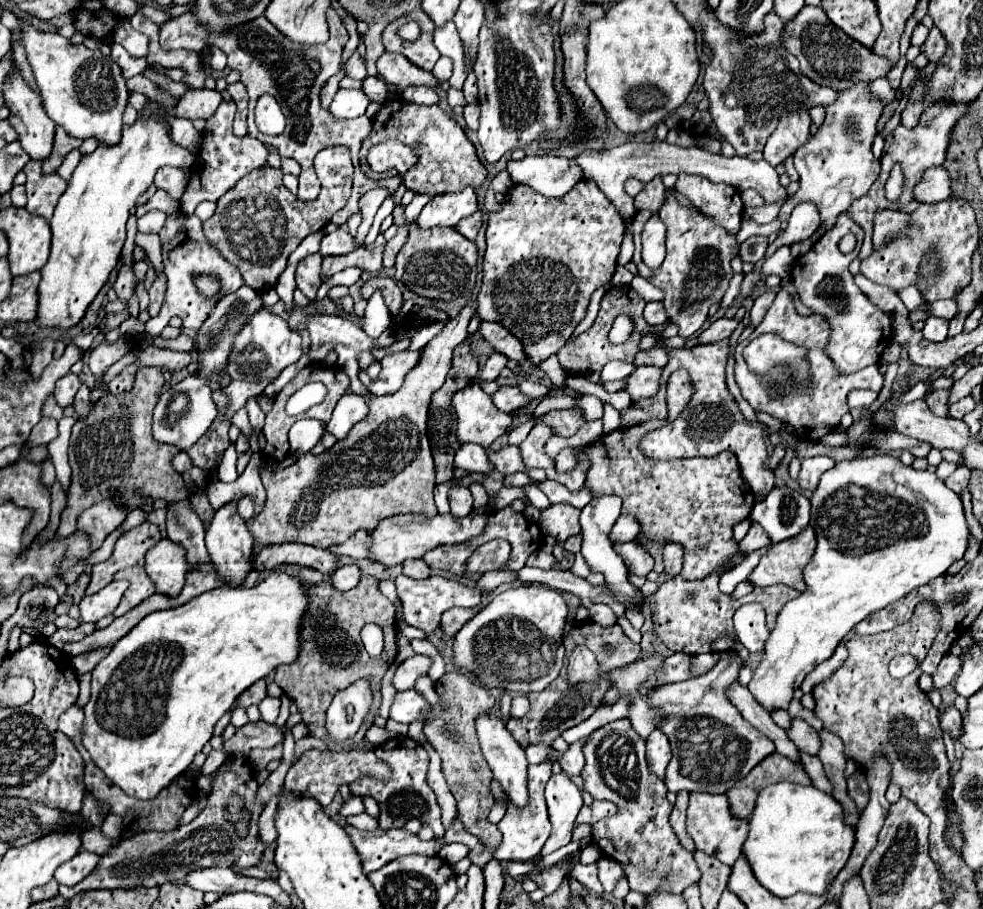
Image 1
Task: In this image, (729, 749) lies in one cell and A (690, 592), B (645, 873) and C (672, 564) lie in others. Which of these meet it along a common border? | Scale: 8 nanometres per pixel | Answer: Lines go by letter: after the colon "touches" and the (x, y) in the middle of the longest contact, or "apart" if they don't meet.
A: touches (736, 653)
B: touches (664, 785)
C: apart

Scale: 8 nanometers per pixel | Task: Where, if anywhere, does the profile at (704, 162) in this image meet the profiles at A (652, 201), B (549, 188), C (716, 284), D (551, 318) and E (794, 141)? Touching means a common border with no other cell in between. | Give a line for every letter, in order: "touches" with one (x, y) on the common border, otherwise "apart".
A: touches (653, 178)
B: touches (580, 167)
C: touches (634, 216)
D: touches (607, 198)
E: touches (769, 163)

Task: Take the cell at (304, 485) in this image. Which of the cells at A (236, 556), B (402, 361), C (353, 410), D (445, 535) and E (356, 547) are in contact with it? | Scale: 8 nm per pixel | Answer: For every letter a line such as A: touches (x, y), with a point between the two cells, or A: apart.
A: touches (252, 535)
B: touches (402, 382)
C: touches (357, 422)
D: touches (402, 513)
E: touches (349, 537)

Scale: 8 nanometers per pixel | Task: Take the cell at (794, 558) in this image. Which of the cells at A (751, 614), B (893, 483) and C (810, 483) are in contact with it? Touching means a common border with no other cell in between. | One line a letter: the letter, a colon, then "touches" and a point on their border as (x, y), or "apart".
A: apart
B: touches (810, 558)
C: apart

